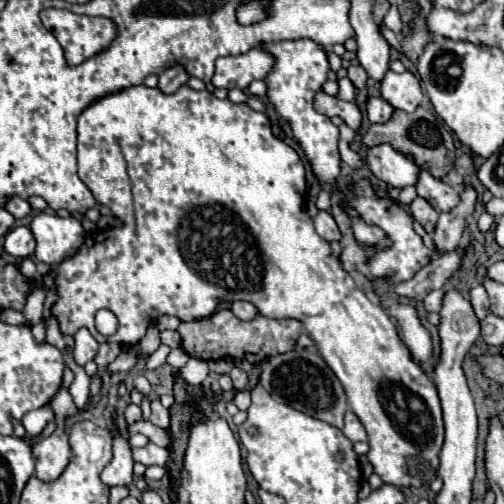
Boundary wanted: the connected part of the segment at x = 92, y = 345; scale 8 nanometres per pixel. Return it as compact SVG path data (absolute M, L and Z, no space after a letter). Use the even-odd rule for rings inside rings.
M79 329L75 333L75 351L73 351L73 359L79 367L83 367L87 361L91 361L97 353L97 347L99 343L91 337L91 333L87 329Z

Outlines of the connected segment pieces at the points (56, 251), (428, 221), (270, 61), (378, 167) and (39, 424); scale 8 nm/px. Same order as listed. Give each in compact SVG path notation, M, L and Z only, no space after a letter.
M41 211L31 221L31 231L37 241L35 257L47 265L55 265L73 255L83 245L83 225L75 217L59 217Z
M423 197L413 199L413 203L409 205L409 209L411 209L415 221L431 235L433 229L435 229L435 223L437 223L439 213L437 213L437 211L427 203L427 199L423 199Z
M251 49L235 57L219 57L215 61L213 85L223 89L247 89L251 81L265 79L275 67L275 57L267 49Z
M381 143L367 149L365 163L377 179L385 181L391 187L403 189L407 185L415 185L417 179L415 163L409 161L403 153L395 151L389 143Z
M47 405L47 407L41 407L41 409L35 409L35 411L25 413L23 415L23 425L25 425L25 431L29 435L39 435L51 419L53 419L53 411Z

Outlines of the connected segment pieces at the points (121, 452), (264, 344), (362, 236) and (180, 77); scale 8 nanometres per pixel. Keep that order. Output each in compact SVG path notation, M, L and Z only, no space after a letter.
M115 435L113 443L113 459L111 463L103 469L101 481L107 487L129 487L133 483L133 457L131 457L131 447L127 437Z
M229 309L215 311L211 317L195 319L189 323L181 323L177 327L181 335L181 347L185 349L187 355L197 357L197 359L247 359L253 363L261 363L265 357L281 355L297 347L299 333L303 331L303 323L297 319L269 319L265 315L257 315L251 321L241 321L237 319Z
M351 211L351 215L353 215L353 231L355 231L355 237L361 241L361 243L365 243L365 245L387 245L389 241L387 241L387 237L385 237L385 233L379 229L379 227L369 227L369 225L365 225L353 211Z
M173 65L159 75L159 89L163 93L175 93L181 85L187 83L187 79L189 79L187 69L183 65Z

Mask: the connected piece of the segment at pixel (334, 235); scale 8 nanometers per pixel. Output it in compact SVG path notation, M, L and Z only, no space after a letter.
M319 211L317 217L313 219L313 223L315 223L315 231L317 231L325 241L339 241L339 239L341 239L339 227L337 227L335 219L331 217L331 213Z

